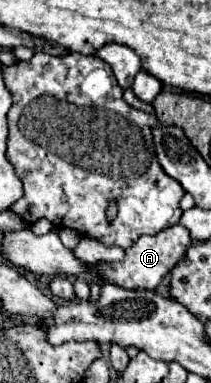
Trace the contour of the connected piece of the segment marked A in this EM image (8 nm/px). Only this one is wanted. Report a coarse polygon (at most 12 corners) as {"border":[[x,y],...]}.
{"border":[[183,225],[139,237],[123,261],[95,267],[101,281],[155,291],[193,243]]}

